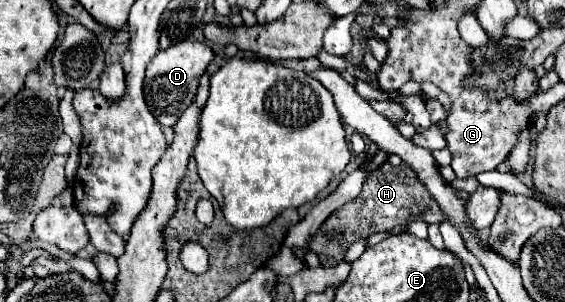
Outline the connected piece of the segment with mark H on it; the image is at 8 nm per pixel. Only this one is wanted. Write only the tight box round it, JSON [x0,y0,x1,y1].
[306,164,444,268]

